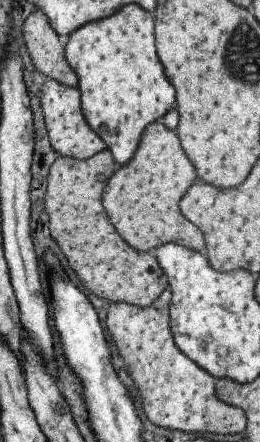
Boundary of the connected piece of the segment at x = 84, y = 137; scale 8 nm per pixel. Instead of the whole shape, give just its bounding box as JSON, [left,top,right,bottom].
[39,79,106,160]

